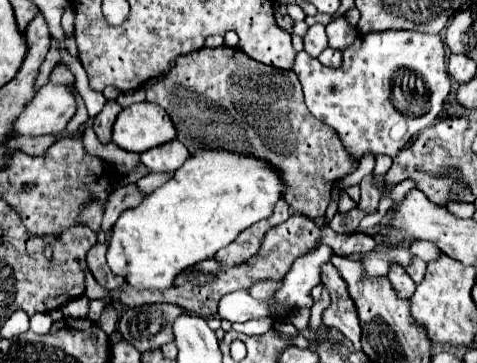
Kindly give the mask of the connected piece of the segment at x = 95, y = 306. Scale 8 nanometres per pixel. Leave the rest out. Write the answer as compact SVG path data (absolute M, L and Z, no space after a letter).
M107 295L106 297L104 297L104 299L90 301L88 317L92 321L97 322L105 306L111 301L112 299L110 295Z

